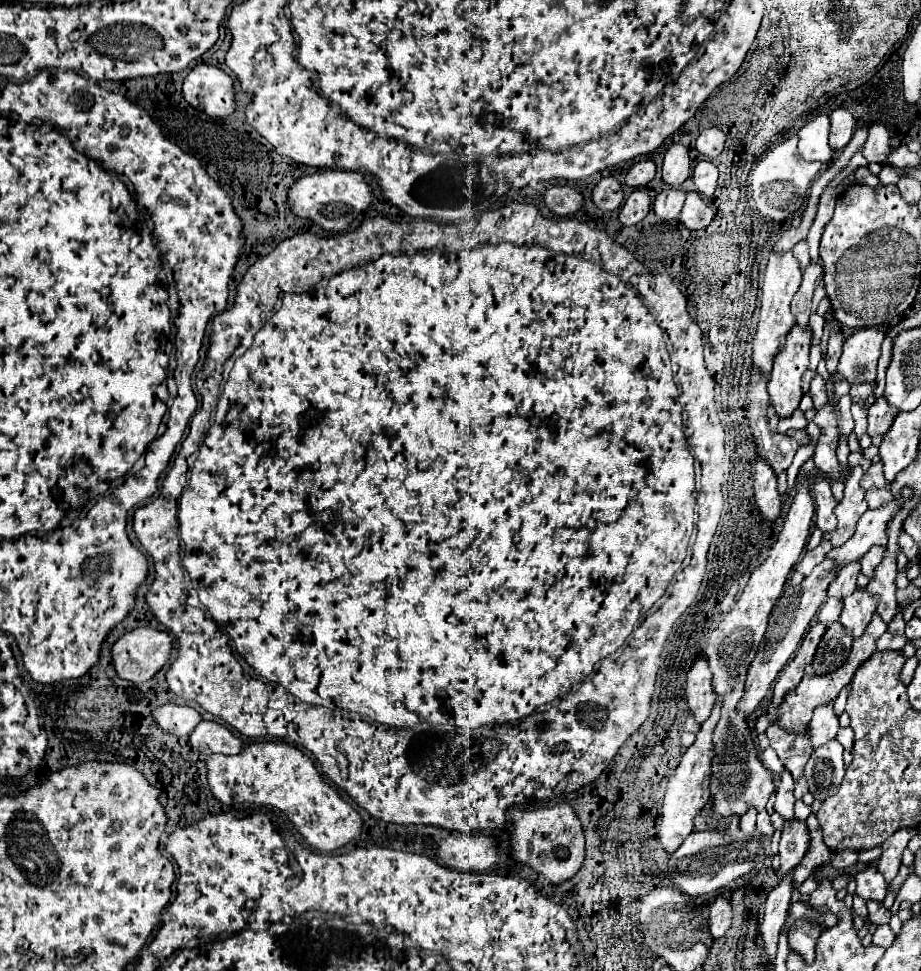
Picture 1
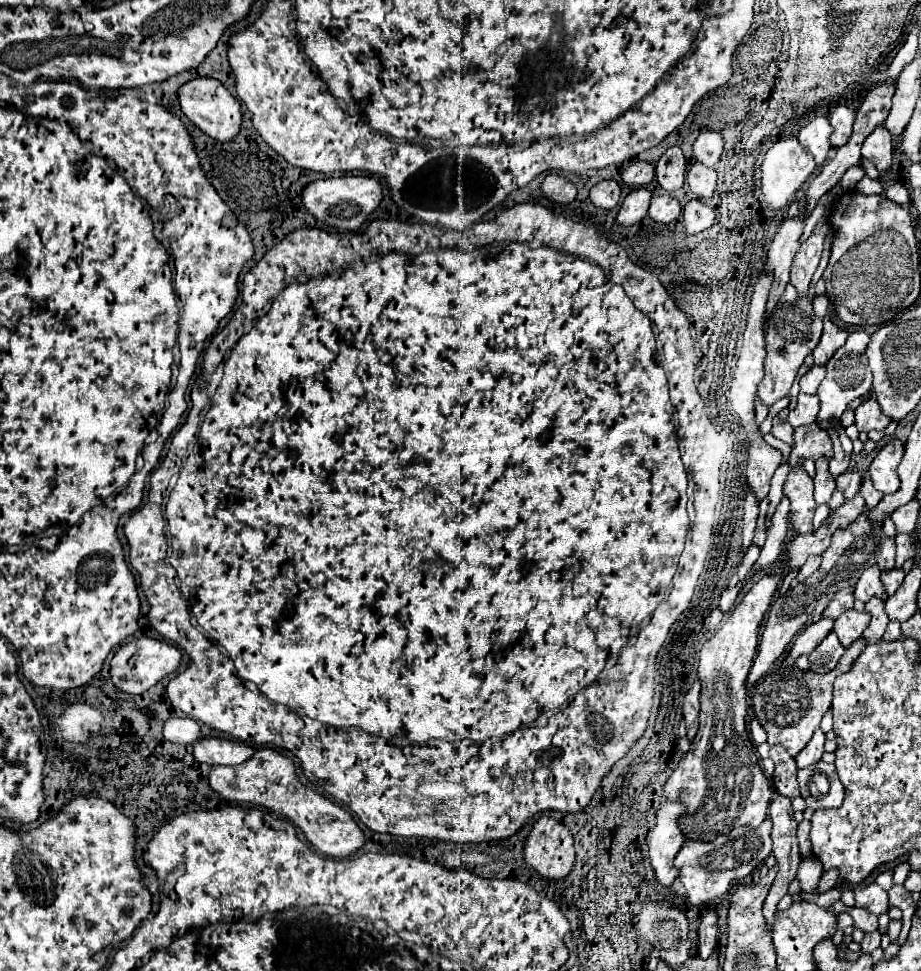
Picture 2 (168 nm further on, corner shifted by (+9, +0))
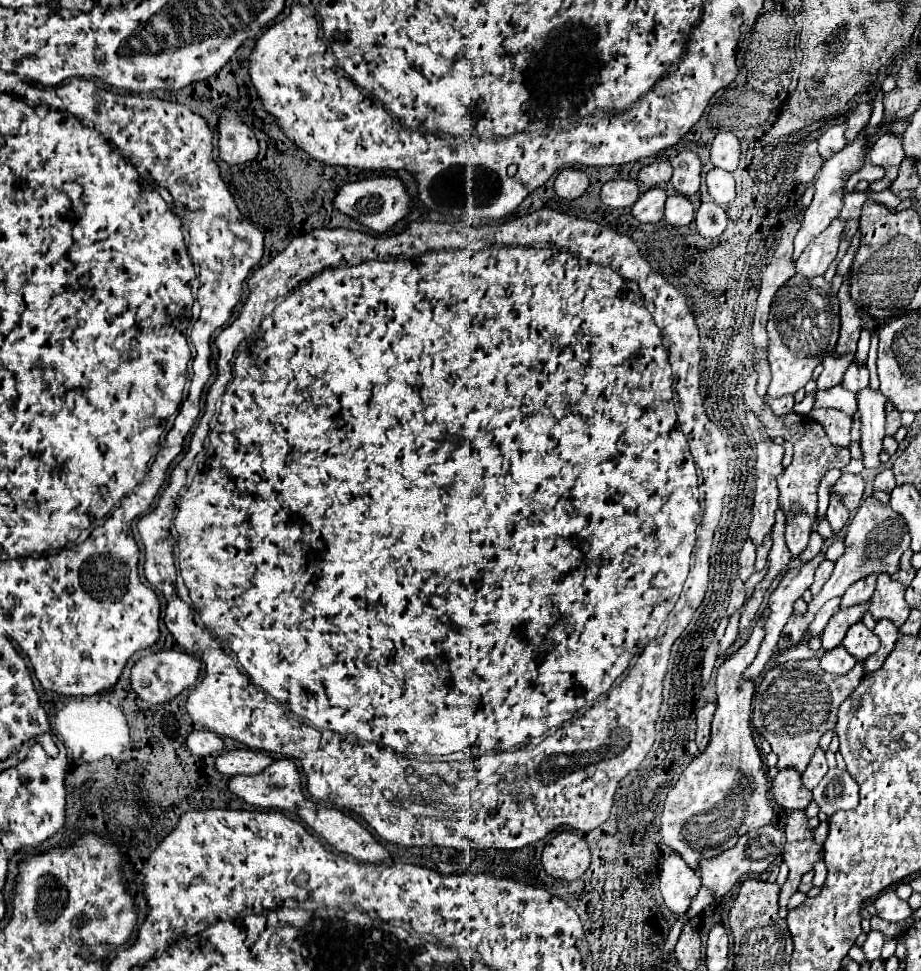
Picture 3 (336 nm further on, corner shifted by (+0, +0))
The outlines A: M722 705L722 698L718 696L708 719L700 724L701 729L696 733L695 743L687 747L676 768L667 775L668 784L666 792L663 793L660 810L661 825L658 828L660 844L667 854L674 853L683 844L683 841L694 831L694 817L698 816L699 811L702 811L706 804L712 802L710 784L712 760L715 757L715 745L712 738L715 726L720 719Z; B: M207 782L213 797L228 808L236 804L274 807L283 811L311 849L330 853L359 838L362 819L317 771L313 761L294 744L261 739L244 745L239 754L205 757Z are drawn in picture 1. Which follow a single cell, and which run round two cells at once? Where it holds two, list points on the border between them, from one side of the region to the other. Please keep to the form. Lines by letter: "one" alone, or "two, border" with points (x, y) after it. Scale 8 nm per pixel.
A: one
B: one

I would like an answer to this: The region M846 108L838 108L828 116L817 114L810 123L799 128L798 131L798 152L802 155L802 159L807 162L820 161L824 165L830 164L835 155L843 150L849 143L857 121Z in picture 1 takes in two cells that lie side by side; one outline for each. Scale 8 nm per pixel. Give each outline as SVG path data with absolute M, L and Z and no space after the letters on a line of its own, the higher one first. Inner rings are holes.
M846 108L835 109L830 114L828 142L836 154L847 146L857 126L857 121L851 114Z
M817 114L810 123L799 128L798 152L807 162L820 161L824 165L830 164L836 153L830 147L828 137L830 133L830 116Z

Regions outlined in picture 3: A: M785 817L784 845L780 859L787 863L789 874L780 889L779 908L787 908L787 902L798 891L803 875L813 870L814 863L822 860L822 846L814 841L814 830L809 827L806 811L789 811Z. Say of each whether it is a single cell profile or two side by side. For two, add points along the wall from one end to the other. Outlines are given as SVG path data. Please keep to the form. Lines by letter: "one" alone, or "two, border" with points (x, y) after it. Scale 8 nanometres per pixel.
A: one

